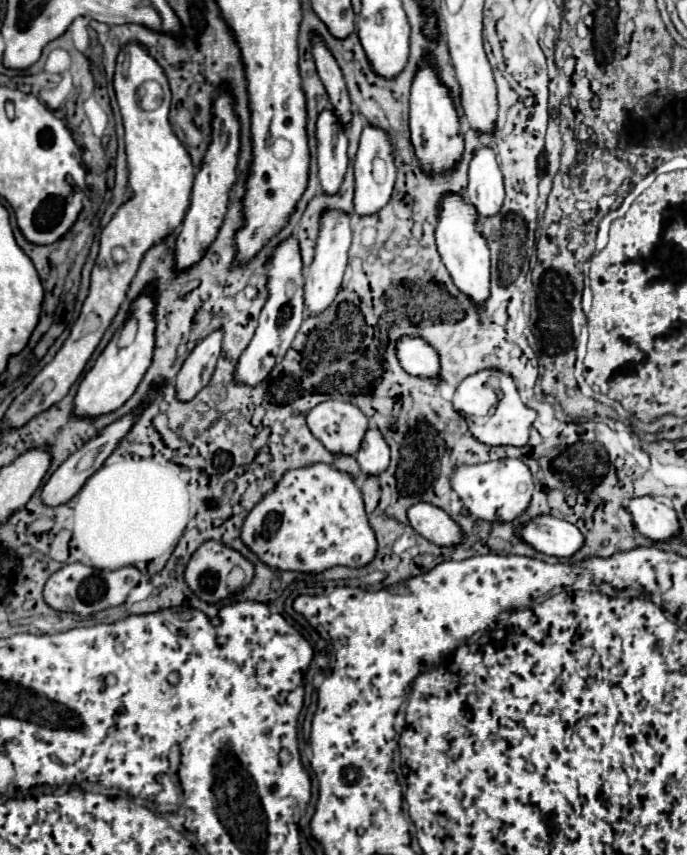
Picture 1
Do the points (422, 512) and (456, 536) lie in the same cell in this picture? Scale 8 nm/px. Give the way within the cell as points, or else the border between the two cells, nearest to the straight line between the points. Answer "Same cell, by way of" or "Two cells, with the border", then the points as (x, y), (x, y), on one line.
Same cell, by way of (440, 525)

